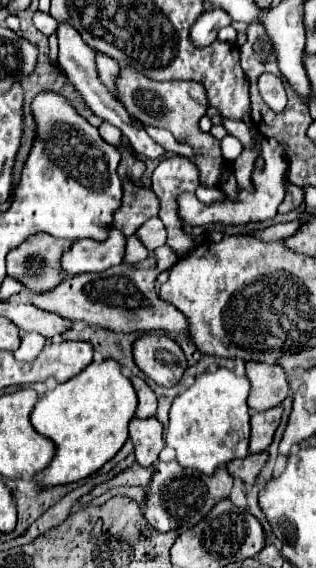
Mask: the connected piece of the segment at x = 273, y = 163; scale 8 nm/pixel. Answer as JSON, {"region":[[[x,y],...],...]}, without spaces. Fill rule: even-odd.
{"region":[[[264,138],[264,142],[262,142],[262,160],[264,160],[264,166],[252,170],[254,192],[238,188],[236,200],[224,198],[220,202],[202,204],[195,193],[184,192],[184,194],[180,194],[178,196],[178,218],[182,220],[182,224],[190,228],[208,226],[208,224],[246,226],[250,222],[264,222],[264,220],[274,218],[280,202],[284,200],[284,194],[286,194],[284,186],[286,186],[286,180],[288,180],[288,160],[284,156],[282,144],[278,144],[278,140],[274,140],[274,138]]]}

